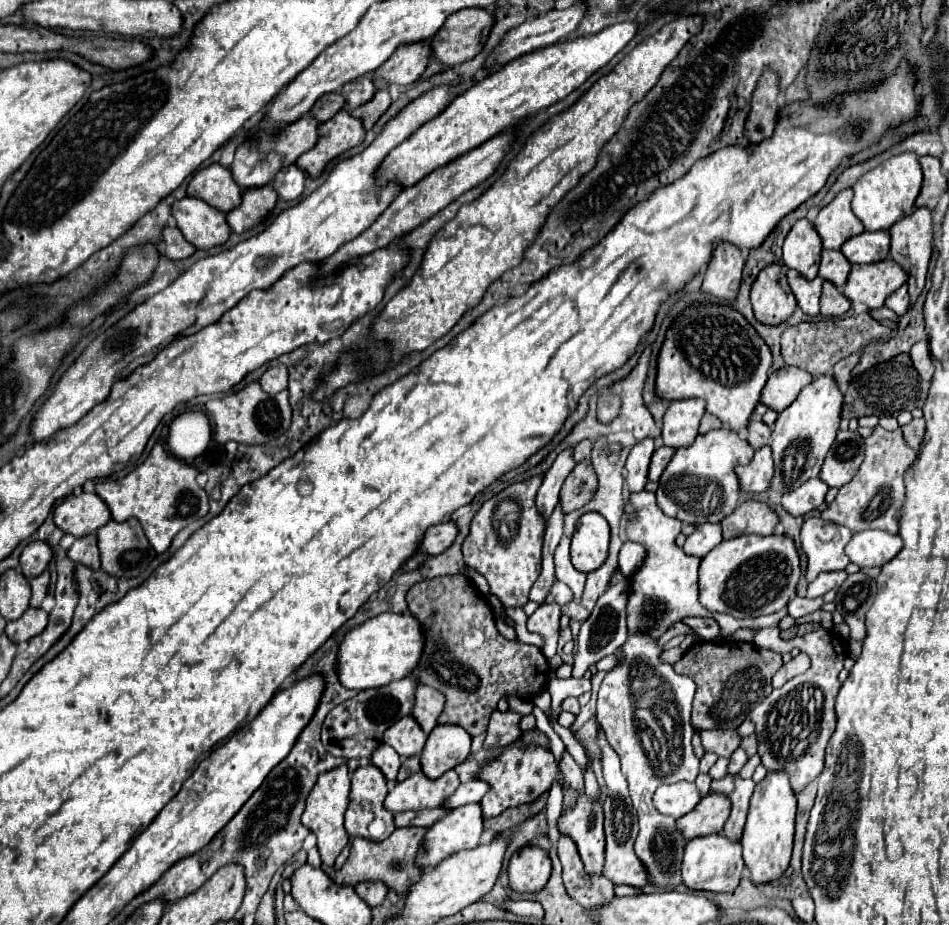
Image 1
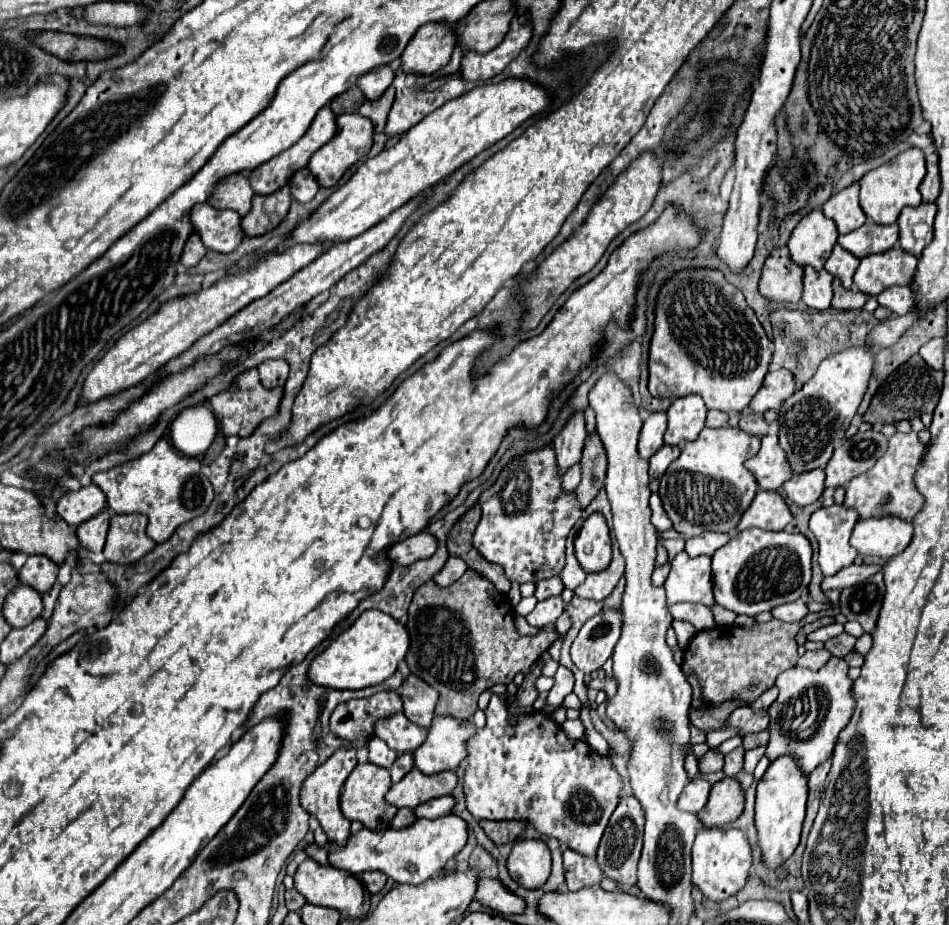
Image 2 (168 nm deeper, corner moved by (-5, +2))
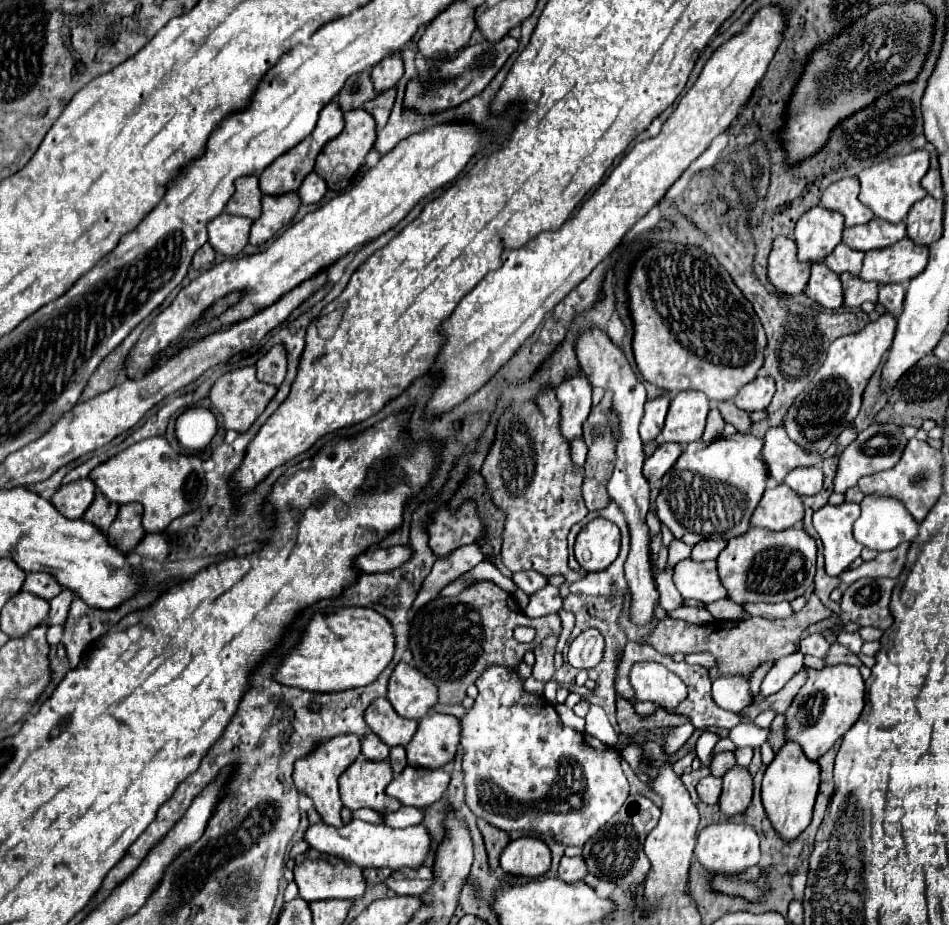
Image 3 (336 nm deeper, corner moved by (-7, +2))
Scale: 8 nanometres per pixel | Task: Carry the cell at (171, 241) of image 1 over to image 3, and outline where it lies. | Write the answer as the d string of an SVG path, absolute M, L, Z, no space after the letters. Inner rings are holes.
M206 242L202 248L196 250L196 254L194 254L194 258L192 258L192 268L194 268L194 270L200 270L202 264L214 260L214 254L216 254L216 252L214 252L212 246Z

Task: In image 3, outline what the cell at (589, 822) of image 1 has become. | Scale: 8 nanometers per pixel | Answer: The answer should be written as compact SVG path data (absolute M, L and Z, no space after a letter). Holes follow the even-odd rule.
M492 666L488 668L478 680L478 696L476 696L476 704L468 710L468 714L460 720L462 722L462 748L464 748L464 758L462 758L462 770L464 770L464 788L466 788L466 804L468 808L482 820L490 822L492 826L498 826L500 830L512 832L512 830L524 830L524 832L536 832L536 834L550 834L554 836L554 840L558 844L564 846L578 846L582 848L626 802L628 798L628 780L620 768L620 752L616 748L610 748L606 744L602 744L600 740L596 740L594 736L586 734L586 732L576 732L572 728L568 728L558 712L554 710L554 704L550 704L546 698L538 698L532 694L526 694L522 688L522 680L516 676L514 670L506 670L502 666Z

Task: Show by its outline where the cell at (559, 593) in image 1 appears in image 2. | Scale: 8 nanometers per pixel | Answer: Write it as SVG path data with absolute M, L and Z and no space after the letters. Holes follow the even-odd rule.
M552 576L552 578L546 578L542 582L536 582L536 592L534 596L538 600L544 600L544 598L550 598L550 596L560 596L564 590L564 584L558 576Z

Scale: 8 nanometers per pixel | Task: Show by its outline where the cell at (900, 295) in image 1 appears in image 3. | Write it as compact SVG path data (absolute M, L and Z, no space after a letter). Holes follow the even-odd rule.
M886 284L880 286L880 298L878 302L894 316L900 316L902 306L904 306L904 296L906 296L906 286L904 284Z

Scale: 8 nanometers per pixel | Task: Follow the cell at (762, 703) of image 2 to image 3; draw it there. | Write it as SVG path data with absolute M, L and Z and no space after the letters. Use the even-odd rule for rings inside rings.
M796 652L792 656L786 656L786 658L780 658L772 668L770 672L766 674L764 682L762 682L762 694L760 696L768 696L772 692L778 692L800 668L804 666L802 662L802 652Z

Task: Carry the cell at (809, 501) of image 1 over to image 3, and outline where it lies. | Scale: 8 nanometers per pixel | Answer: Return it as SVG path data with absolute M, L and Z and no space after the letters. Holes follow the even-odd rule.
M808 466L792 470L784 482L798 494L798 496L814 496L822 490L822 470Z

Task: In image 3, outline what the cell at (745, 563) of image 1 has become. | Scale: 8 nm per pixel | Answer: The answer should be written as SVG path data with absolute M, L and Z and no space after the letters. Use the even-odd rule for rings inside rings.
M800 526L786 528L782 532L770 532L766 528L750 528L746 534L728 542L728 546L716 558L718 576L728 592L728 598L736 604L748 602L782 602L794 600L814 582L816 572L816 542Z

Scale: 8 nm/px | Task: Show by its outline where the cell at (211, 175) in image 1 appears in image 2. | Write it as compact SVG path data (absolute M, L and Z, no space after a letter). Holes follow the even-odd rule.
M234 174L234 176L228 176L224 178L214 194L214 198L208 200L210 206L214 208L220 208L220 210L234 210L238 212L240 216L246 216L252 208L252 196L254 196L254 190L250 188L250 182L244 174Z

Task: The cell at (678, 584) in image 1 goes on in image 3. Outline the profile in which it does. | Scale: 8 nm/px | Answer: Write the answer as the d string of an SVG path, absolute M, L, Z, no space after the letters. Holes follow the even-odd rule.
M686 558L674 566L674 584L684 598L694 598L704 604L716 602L726 596L724 586L718 580L716 562L694 562Z

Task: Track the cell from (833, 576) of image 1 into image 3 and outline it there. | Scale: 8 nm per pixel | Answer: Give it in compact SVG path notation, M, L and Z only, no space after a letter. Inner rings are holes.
M898 546L896 550L880 552L874 560L864 562L858 568L844 570L838 576L838 580L846 588L846 586L850 586L852 582L856 582L860 578L882 578L882 576L884 578L896 578L900 574L900 570L902 570L902 564L904 564L904 558L906 558L906 550L908 550L908 546Z

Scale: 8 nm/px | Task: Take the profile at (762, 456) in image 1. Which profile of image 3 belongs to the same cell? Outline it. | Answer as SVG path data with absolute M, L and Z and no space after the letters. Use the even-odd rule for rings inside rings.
M782 426L778 428L770 428L764 436L764 448L762 448L762 460L768 468L768 474L776 480L782 482L784 476L790 470L796 470L800 466L814 466L818 460L830 458L838 452L838 446L834 443L826 454L804 454L804 450L800 450L800 446L796 446L784 432Z

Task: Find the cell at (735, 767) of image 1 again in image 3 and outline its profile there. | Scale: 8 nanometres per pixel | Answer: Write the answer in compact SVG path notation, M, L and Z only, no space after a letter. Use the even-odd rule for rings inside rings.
M720 752L720 754L716 754L716 756L712 758L710 770L712 770L714 776L722 778L722 776L724 776L730 768L734 768L734 766L736 766L736 756L734 756L734 752Z

